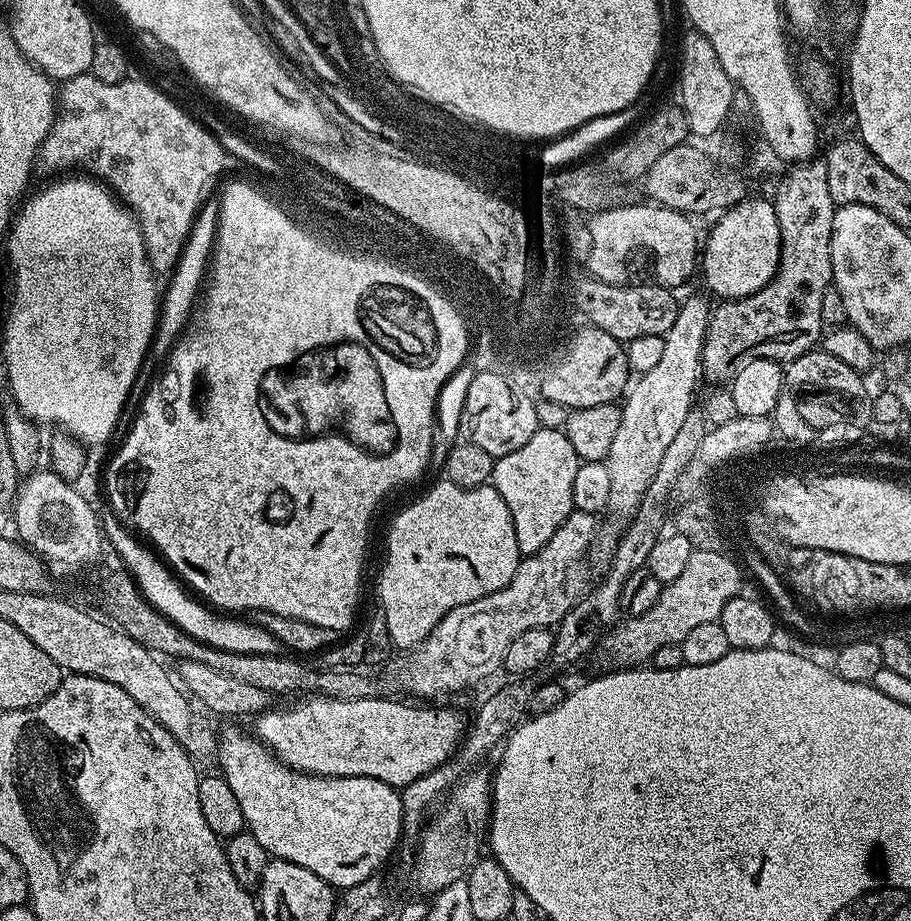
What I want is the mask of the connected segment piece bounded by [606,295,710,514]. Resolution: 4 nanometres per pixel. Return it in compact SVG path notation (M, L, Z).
M692 296L677 307L674 326L663 335L662 359L643 373L637 384L635 381L631 385L623 401L618 434L614 434L614 442L610 442L606 461L610 470L608 508L611 511L635 513L658 470L658 462L662 462L662 454L666 454L670 442L674 442L678 430L682 430L682 422L693 415L692 395L696 392L696 383L702 380L700 355L710 315L709 297L704 296Z

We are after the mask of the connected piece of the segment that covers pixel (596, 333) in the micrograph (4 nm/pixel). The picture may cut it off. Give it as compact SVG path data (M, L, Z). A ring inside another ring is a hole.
M584 326L580 336L568 342L562 354L572 354L574 362L578 364L572 372L560 372L560 368L549 367L548 380L542 390L550 403L565 404L565 409L575 410L598 406L605 402L616 402L625 395L630 384L628 354L625 345L616 341L610 334L591 326Z

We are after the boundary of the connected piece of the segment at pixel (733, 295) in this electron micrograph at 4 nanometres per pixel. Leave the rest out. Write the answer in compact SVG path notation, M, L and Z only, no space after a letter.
M745 198L733 208L727 209L712 228L708 245L702 248L702 272L708 283L707 291L721 301L738 300L765 288L776 273L780 261L780 231L776 217L776 205L764 200Z

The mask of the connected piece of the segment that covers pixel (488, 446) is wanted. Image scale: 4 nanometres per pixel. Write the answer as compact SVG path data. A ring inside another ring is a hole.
M476 372L460 406L460 436L494 458L510 454L518 450L518 446L526 446L542 424L535 406L523 400L508 385L507 378L504 374Z

